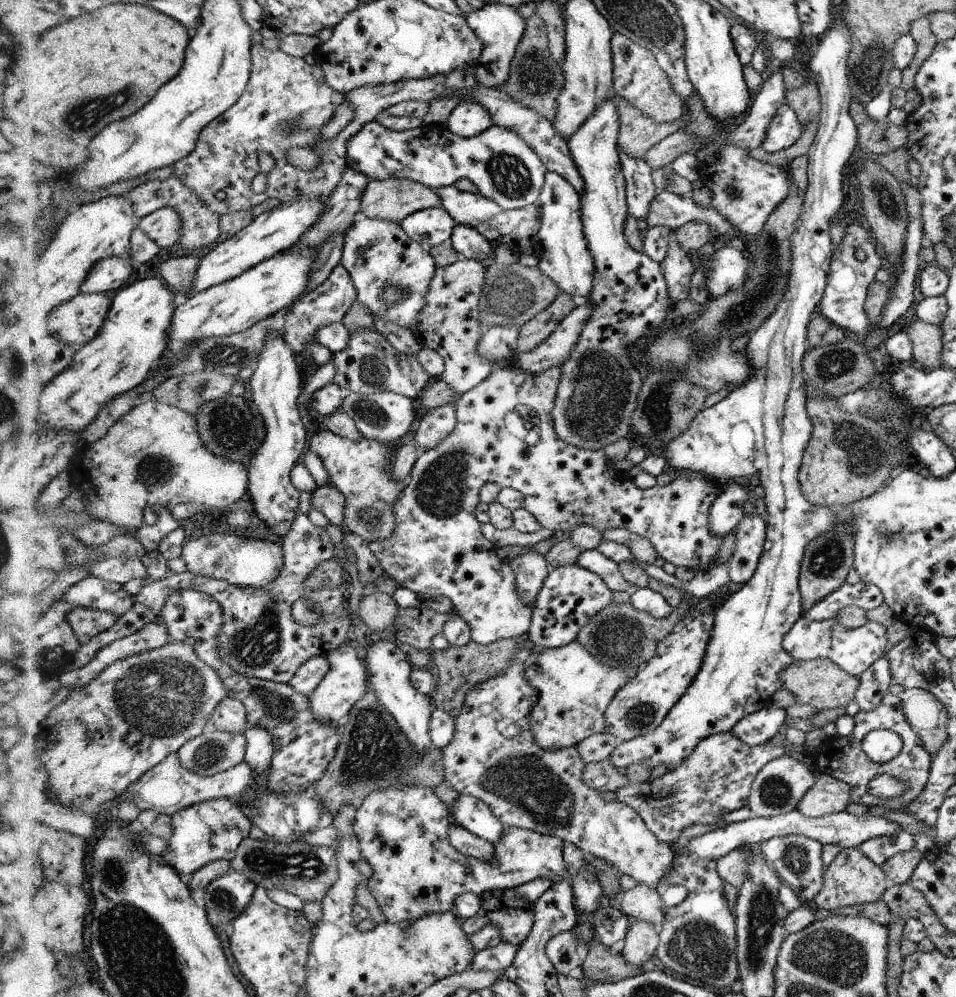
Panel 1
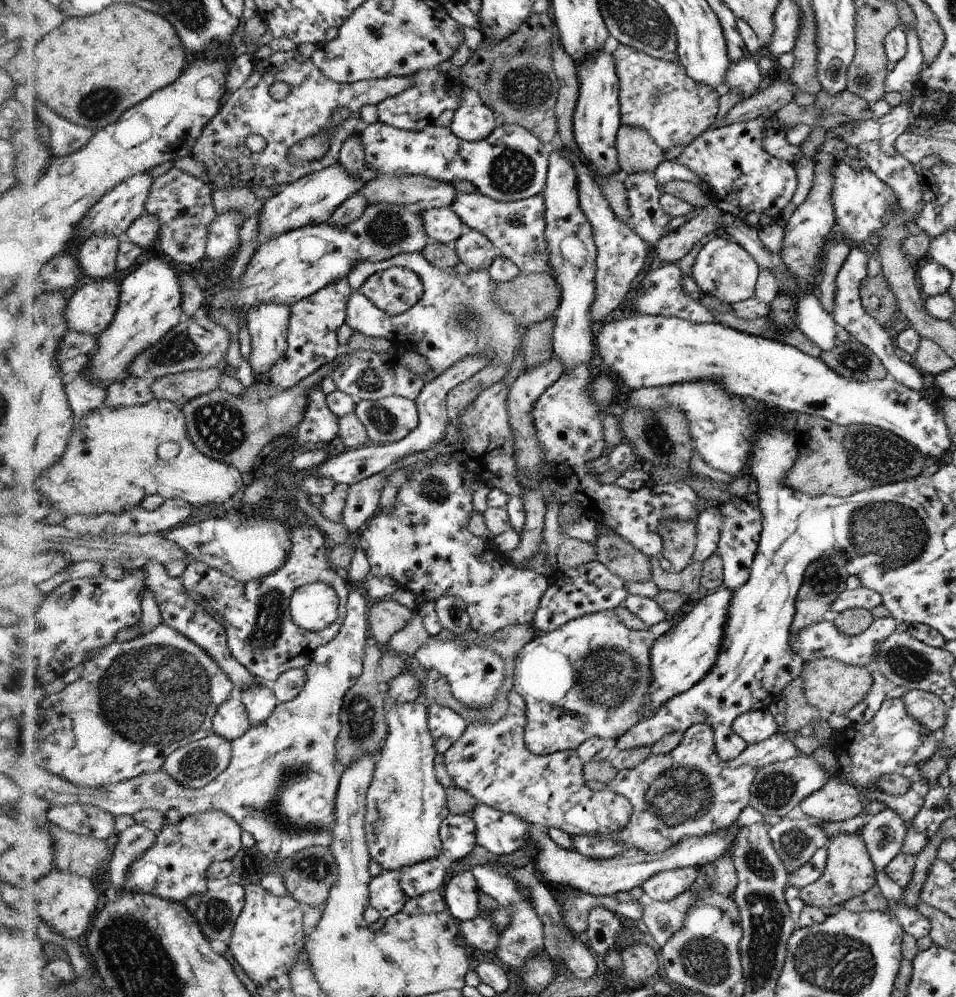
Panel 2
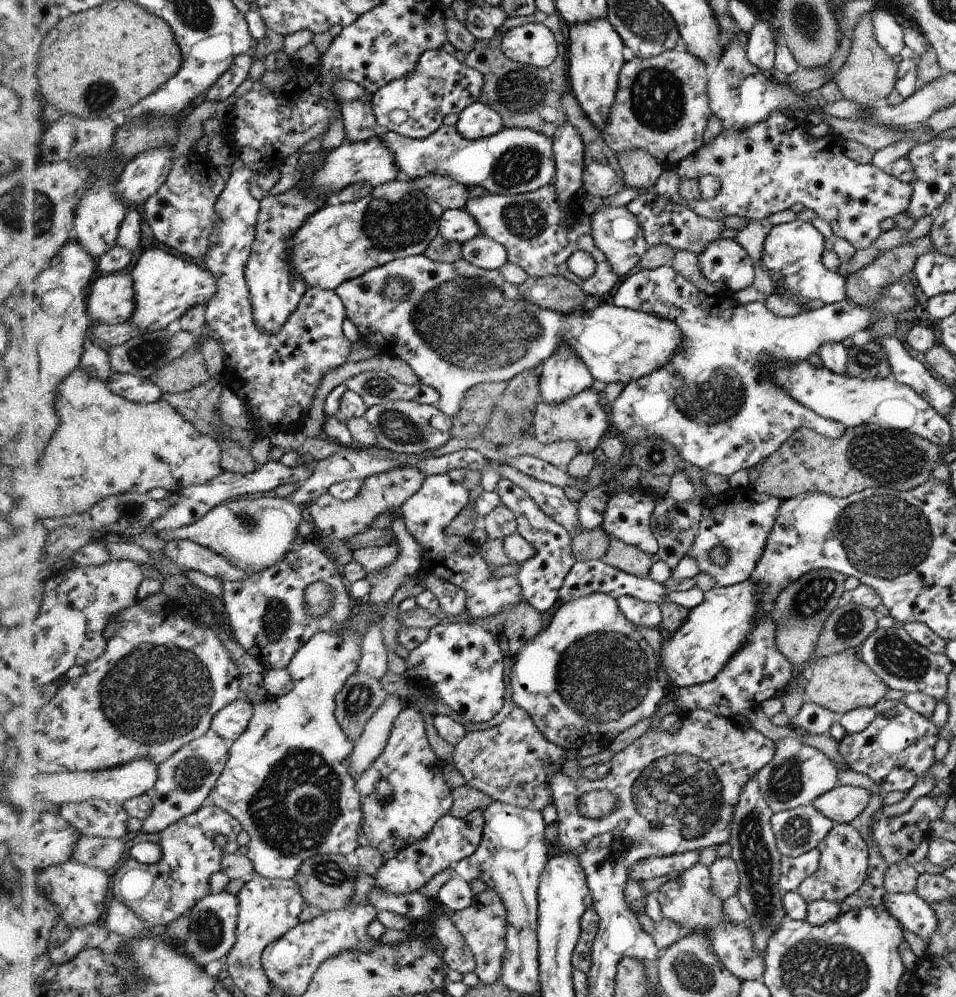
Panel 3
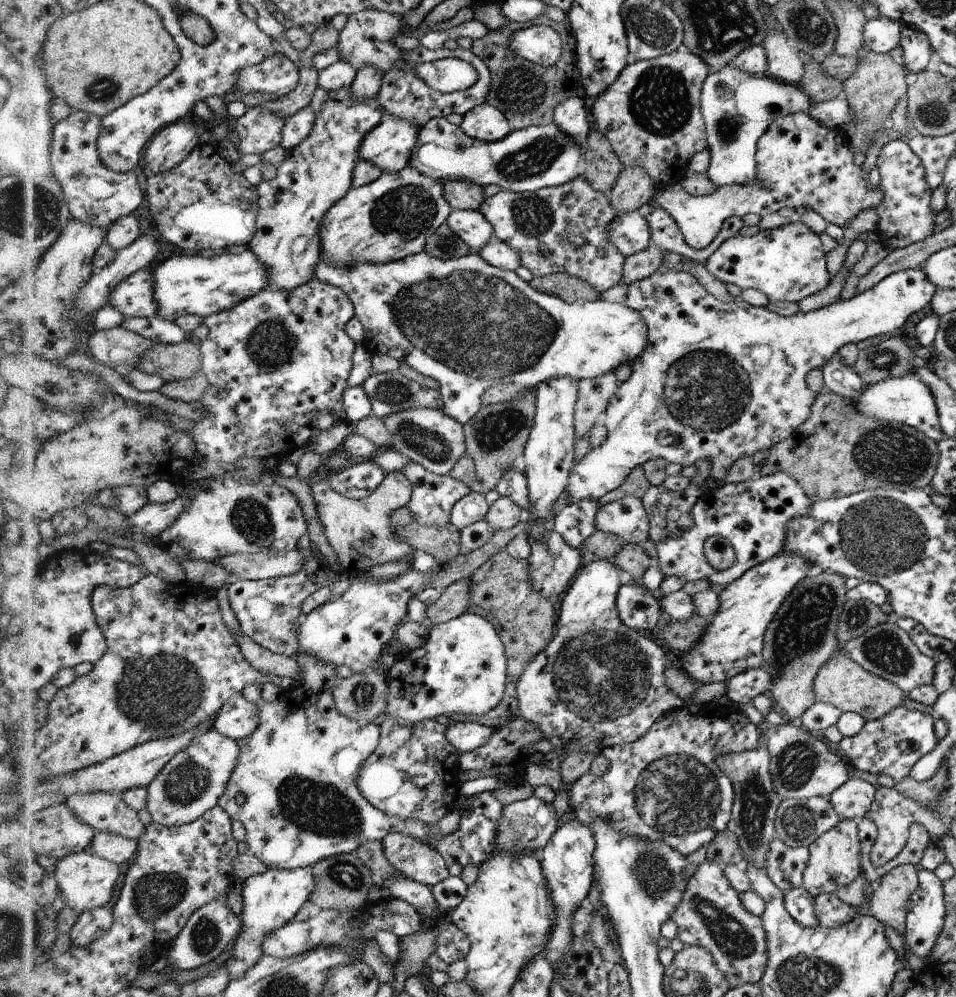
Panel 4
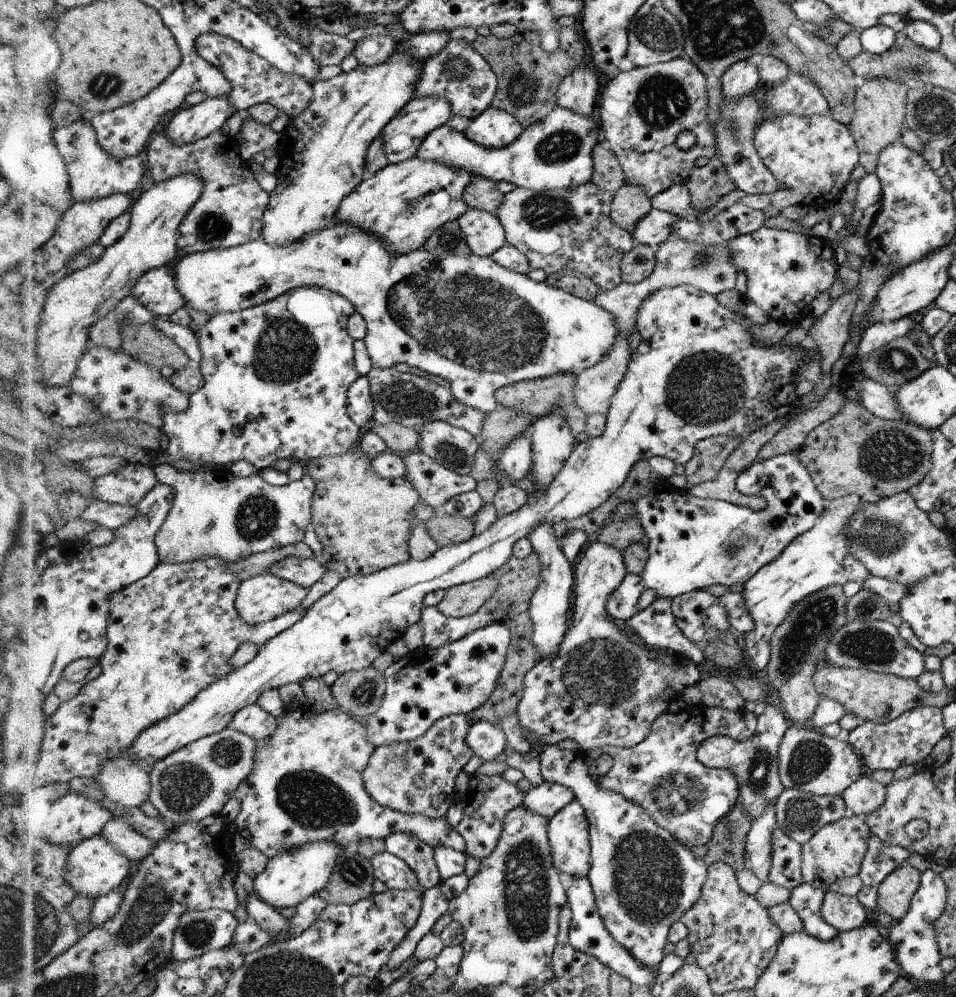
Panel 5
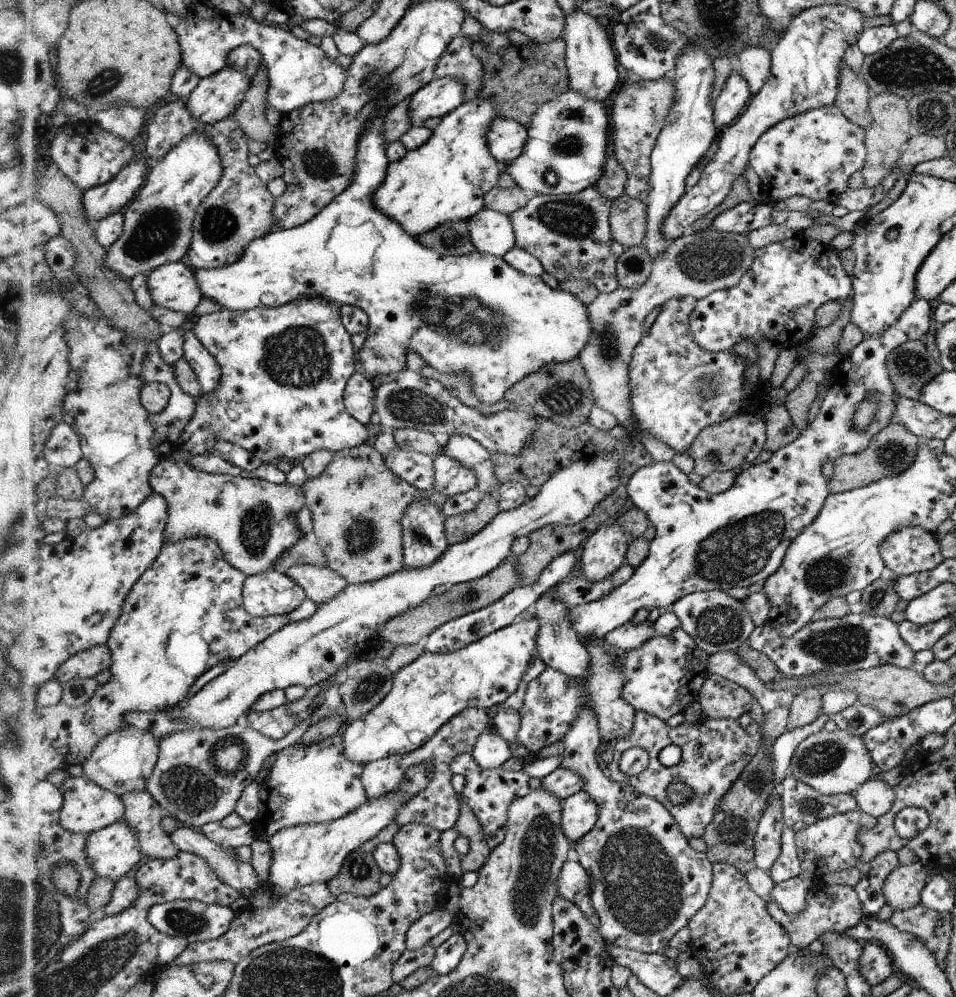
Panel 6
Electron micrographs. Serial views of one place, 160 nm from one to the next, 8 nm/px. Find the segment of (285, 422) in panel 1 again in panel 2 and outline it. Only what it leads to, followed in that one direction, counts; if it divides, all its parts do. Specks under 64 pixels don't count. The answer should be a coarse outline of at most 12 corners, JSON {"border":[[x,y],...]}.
{"border":[[268,302],[247,313],[255,379],[287,353],[291,306]]}

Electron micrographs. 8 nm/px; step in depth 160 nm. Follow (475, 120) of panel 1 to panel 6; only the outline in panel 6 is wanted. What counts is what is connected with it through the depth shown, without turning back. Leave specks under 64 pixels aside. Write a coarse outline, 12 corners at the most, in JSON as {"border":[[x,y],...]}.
{"border":[[496,118],[486,134],[502,166],[514,162],[527,144],[527,127]]}

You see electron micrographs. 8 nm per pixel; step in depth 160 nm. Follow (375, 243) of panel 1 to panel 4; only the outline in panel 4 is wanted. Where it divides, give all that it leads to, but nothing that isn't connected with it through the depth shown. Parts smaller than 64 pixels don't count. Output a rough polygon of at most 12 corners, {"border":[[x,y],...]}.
{"border":[[477,252],[331,265],[371,355],[461,425],[500,383],[632,365],[642,313]]}

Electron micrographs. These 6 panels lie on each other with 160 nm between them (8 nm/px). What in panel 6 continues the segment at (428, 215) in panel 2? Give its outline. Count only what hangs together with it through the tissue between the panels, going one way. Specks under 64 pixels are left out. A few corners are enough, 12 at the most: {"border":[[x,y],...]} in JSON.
{"border":[[484,208],[467,223],[480,252],[501,257],[515,246],[508,214]]}

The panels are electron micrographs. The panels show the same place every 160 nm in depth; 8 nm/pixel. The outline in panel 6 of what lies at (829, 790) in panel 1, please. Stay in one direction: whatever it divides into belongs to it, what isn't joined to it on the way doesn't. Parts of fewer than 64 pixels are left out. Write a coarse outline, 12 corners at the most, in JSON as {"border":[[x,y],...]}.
{"border":[[881,777],[868,779],[852,796],[876,819],[890,810],[894,789]]}

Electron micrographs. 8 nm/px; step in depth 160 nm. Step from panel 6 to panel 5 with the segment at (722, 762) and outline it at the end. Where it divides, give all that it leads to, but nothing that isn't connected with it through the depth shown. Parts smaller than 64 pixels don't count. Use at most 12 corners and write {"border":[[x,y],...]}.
{"border":[[702,702],[659,716],[635,747],[605,748],[597,779],[680,844],[708,844],[738,806],[702,741],[755,733],[750,711]]}

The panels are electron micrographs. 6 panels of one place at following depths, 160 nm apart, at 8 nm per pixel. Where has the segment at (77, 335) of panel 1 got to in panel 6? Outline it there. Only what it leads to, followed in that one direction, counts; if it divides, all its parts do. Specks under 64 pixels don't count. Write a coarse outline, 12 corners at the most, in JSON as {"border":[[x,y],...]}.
{"border":[[181,261],[149,274],[155,305],[187,315],[205,294]]}

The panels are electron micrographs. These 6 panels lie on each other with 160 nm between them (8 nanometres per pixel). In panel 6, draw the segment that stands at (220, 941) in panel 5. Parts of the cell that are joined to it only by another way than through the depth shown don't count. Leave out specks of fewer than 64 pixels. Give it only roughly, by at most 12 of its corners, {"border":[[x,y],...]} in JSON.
{"border":[[207,900],[156,905],[150,920],[190,945],[227,935],[237,912]]}

